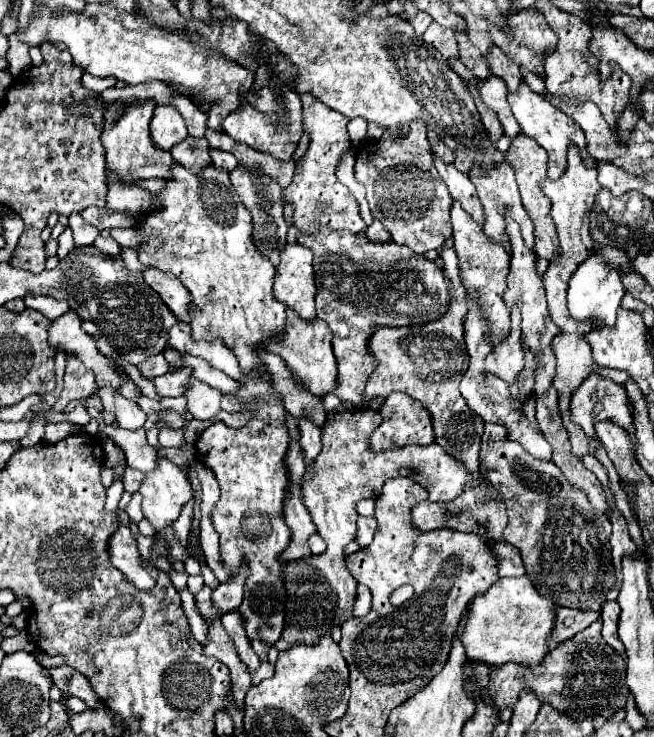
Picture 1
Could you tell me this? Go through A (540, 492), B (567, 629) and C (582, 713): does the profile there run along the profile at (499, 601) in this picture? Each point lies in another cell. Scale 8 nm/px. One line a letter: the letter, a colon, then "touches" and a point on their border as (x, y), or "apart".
A: touches (538, 592)
B: touches (552, 630)
C: touches (521, 665)

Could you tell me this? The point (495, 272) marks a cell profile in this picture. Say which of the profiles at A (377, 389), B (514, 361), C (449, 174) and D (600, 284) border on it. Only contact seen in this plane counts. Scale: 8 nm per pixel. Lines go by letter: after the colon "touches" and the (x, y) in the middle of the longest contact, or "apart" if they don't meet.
A: touches (458, 268)
B: touches (509, 327)
C: touches (467, 212)
D: apart

